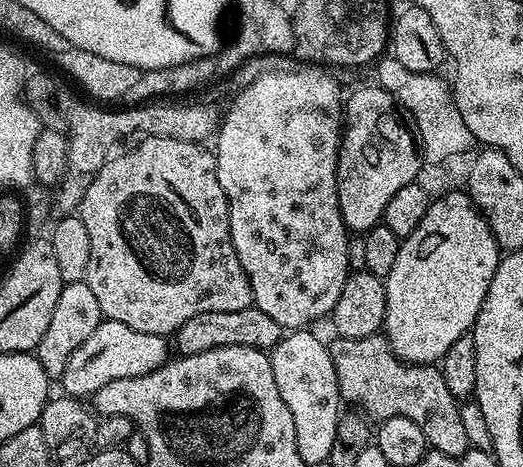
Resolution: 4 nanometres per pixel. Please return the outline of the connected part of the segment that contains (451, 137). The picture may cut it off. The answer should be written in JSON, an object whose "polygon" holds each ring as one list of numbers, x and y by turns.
{"polygon":[[386,56,381,59,382,67,378,70,377,85,380,85,409,112,414,126,420,126,418,140,423,159,427,163,449,163,449,158,465,152,475,145,464,116,454,107,454,95,449,81,437,78,437,73,414,72,402,67,395,58]]}

